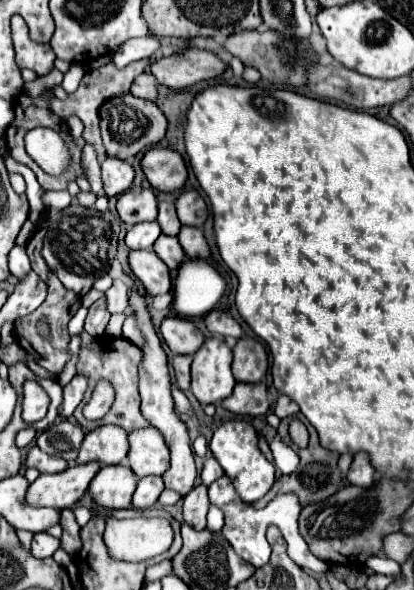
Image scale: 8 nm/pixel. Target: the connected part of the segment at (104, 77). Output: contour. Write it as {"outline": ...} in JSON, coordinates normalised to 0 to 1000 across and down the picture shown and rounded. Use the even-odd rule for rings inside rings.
{"outline":[[[329,103],[329,107],[314,107],[309,114],[300,117],[280,117],[275,110],[251,110],[251,114],[237,114],[237,117],[222,117],[203,127],[203,134],[193,137],[193,147],[164,164],[164,168],[150,171],[126,163],[121,171],[121,186],[143,198],[159,198],[159,195],[188,195],[193,205],[203,208],[203,236],[208,242],[222,242],[232,249],[232,259],[237,259],[237,269],[256,269],[256,259],[251,259],[251,249],[246,249],[246,236],[242,236],[242,219],[237,219],[237,185],[251,171],[271,168],[271,164],[285,164],[295,158],[309,158],[314,151],[314,141],[324,137],[329,127],[338,127],[343,120],[353,117],[353,103]]]}

